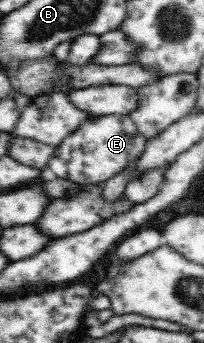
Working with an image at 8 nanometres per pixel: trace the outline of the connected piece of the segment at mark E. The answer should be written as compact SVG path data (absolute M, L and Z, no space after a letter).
M129 115L91 116L56 147L47 165L59 178L82 185L104 183L139 158L146 142Z

